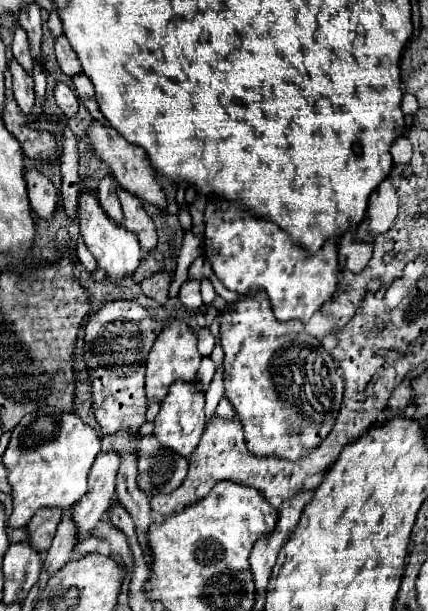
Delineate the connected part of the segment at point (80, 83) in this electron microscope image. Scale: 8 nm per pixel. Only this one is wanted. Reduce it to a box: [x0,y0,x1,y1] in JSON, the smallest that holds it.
[71,73,105,121]

